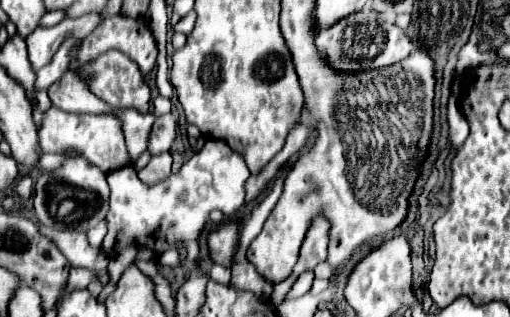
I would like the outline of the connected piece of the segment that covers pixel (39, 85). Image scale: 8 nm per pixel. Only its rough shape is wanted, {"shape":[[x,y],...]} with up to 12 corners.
{"shape":[[69,37],[51,63],[37,71],[35,89],[49,89],[69,67],[79,39]]}

